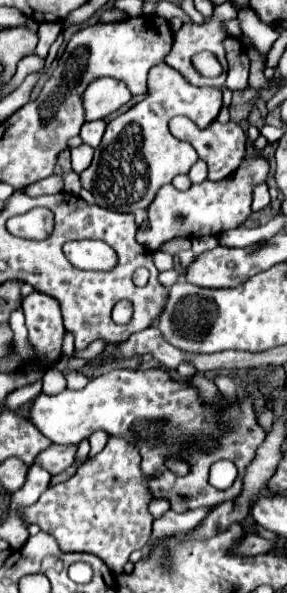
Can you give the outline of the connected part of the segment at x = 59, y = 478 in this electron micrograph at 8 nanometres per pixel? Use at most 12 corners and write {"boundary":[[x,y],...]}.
{"boundary":[[88,457],[75,460],[65,471],[52,477],[49,487],[67,481]]}

